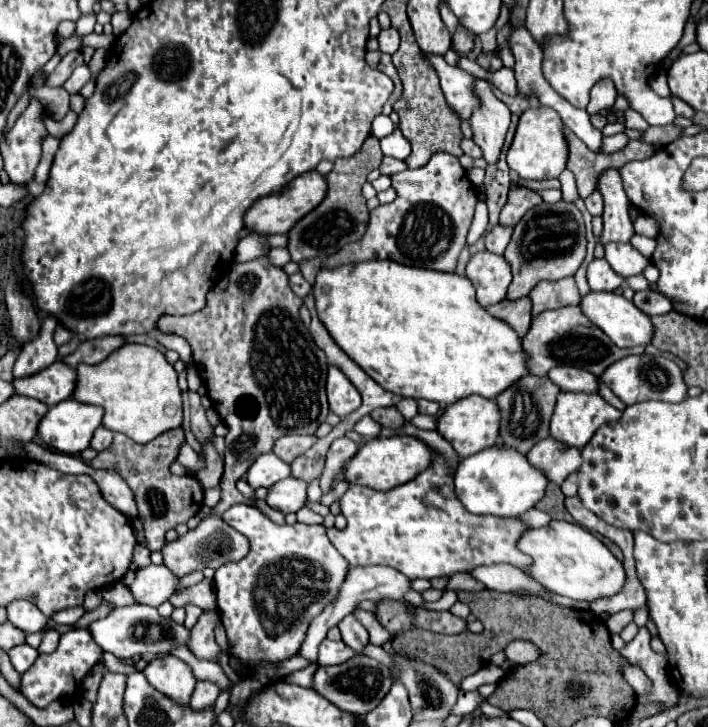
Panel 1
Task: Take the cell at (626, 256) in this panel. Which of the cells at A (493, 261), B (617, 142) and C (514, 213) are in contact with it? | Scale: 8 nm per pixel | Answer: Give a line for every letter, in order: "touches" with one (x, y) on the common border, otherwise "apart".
A: apart
B: apart
C: apart

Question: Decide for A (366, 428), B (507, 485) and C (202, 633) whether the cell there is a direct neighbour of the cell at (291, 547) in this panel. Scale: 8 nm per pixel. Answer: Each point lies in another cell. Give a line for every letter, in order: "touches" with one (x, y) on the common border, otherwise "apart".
A: apart
B: apart
C: touches (219, 613)

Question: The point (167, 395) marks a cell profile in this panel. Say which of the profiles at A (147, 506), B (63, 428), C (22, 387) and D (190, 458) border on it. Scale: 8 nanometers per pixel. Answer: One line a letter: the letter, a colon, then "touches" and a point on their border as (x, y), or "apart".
A: touches (146, 442)
B: touches (91, 404)
C: touches (75, 382)
D: apart

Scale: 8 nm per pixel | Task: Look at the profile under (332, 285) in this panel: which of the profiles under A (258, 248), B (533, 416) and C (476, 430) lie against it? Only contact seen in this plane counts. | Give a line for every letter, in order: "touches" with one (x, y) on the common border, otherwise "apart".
A: apart
B: touches (511, 386)
C: touches (468, 396)

